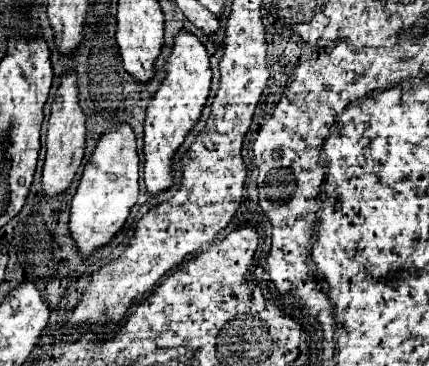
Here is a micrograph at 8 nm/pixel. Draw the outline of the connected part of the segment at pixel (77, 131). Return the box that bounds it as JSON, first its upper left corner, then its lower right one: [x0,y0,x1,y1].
[42,74,86,200]

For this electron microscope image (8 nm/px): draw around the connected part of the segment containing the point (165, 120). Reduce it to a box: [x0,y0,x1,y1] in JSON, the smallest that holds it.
[144,30,212,196]

